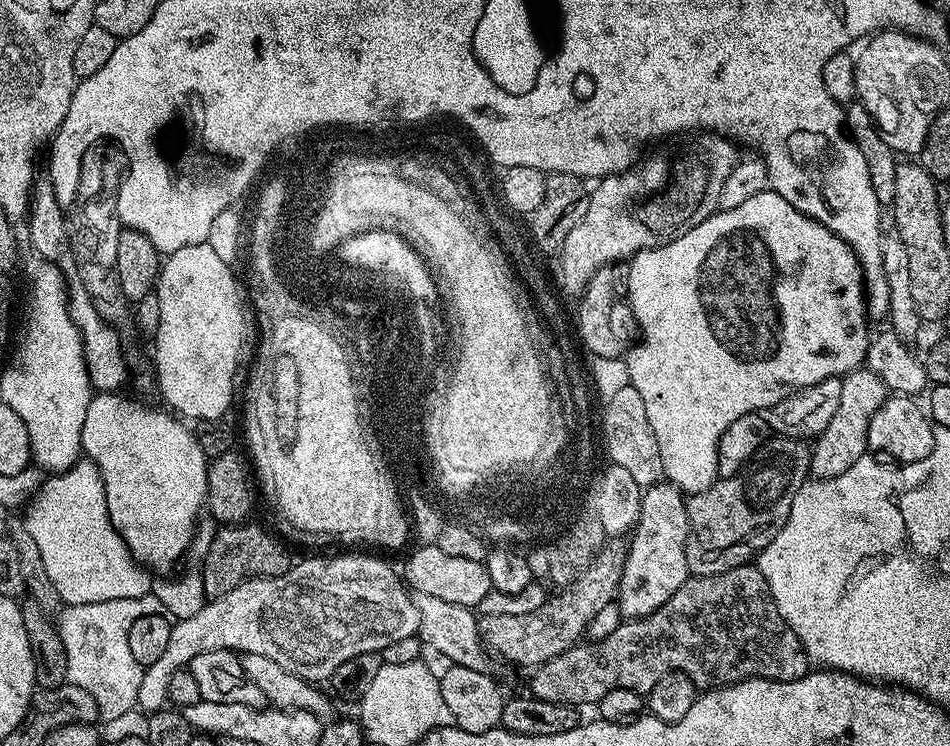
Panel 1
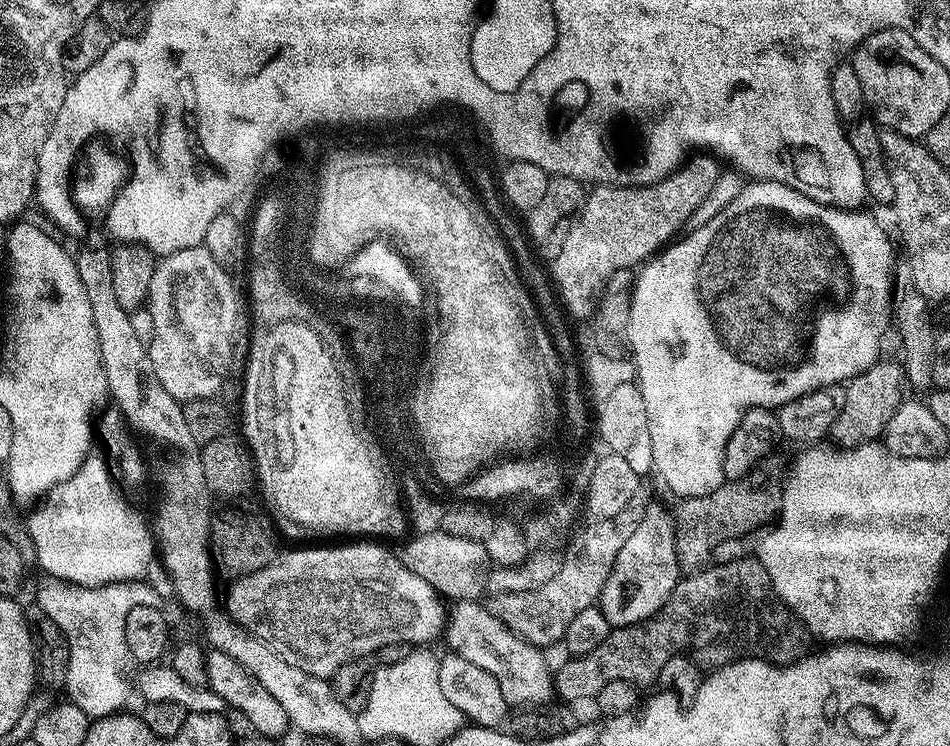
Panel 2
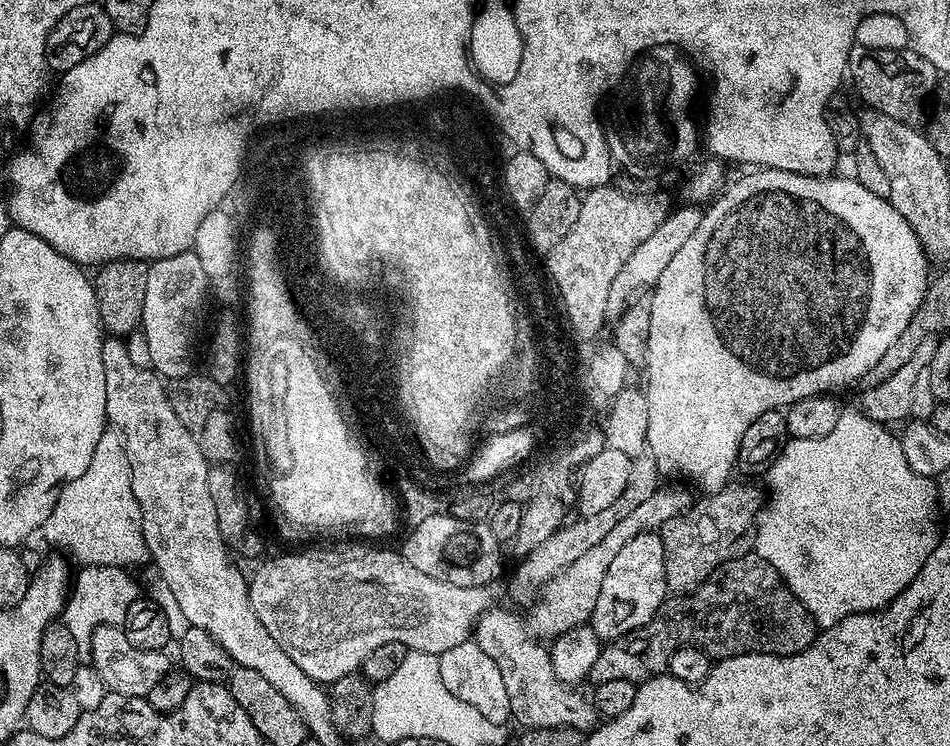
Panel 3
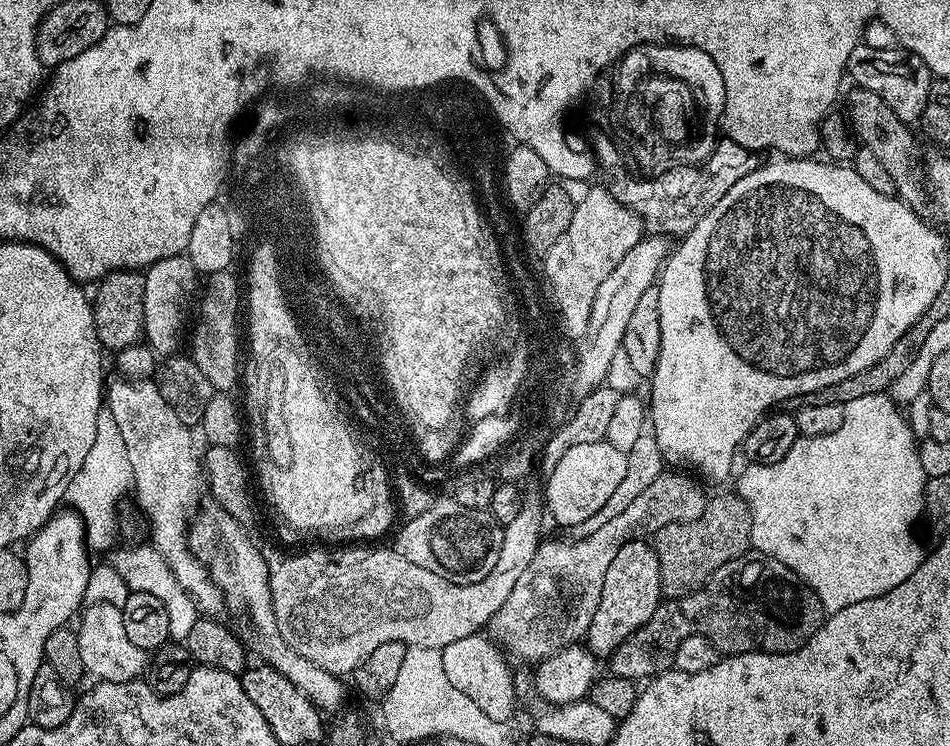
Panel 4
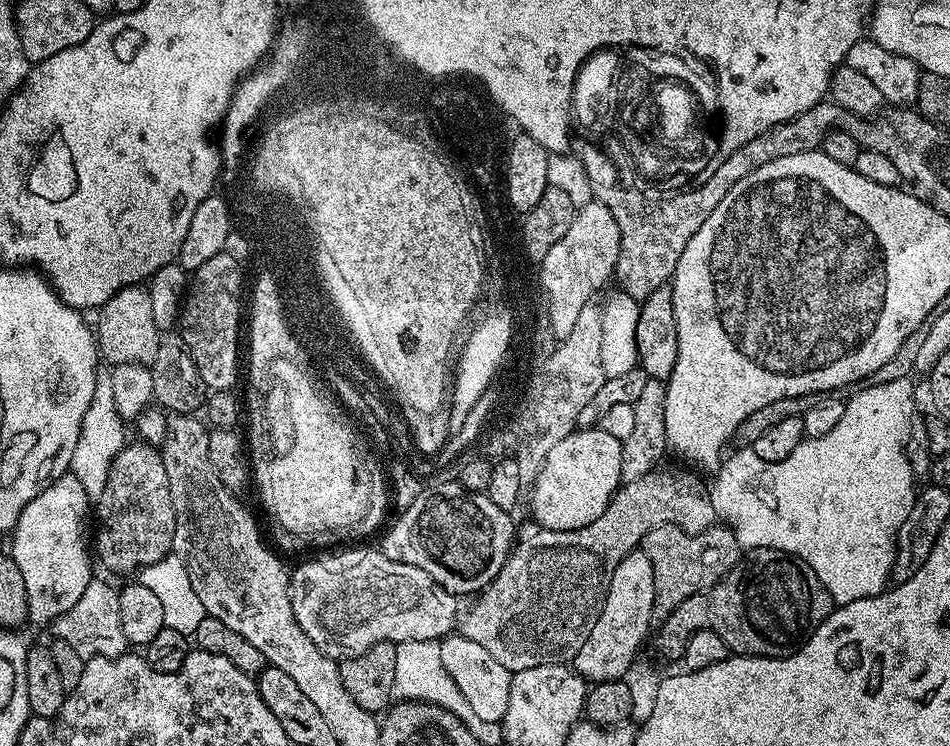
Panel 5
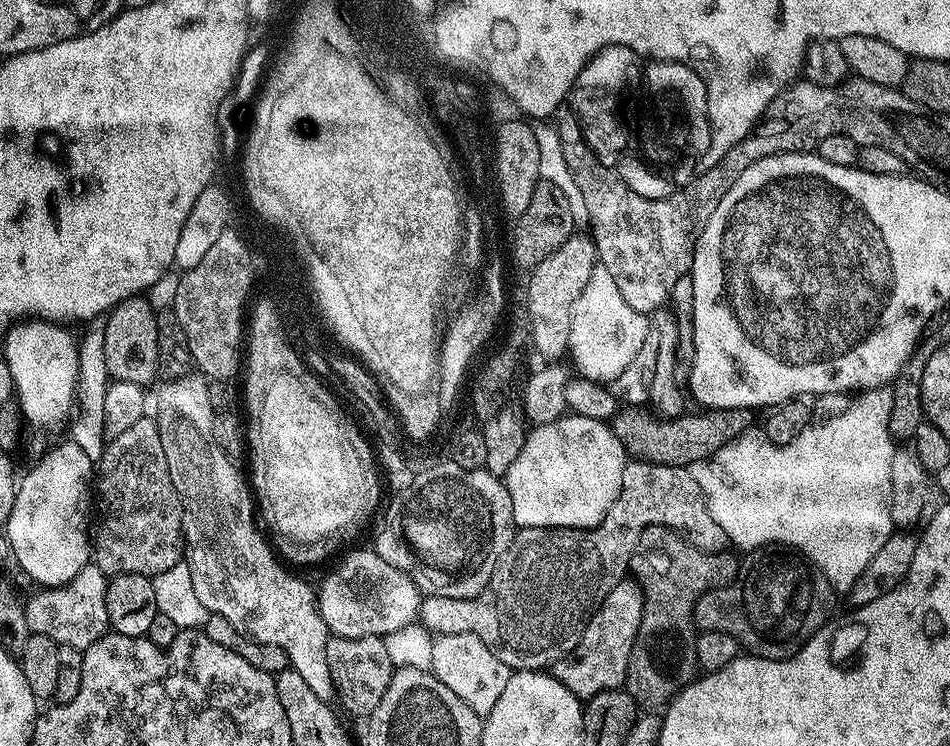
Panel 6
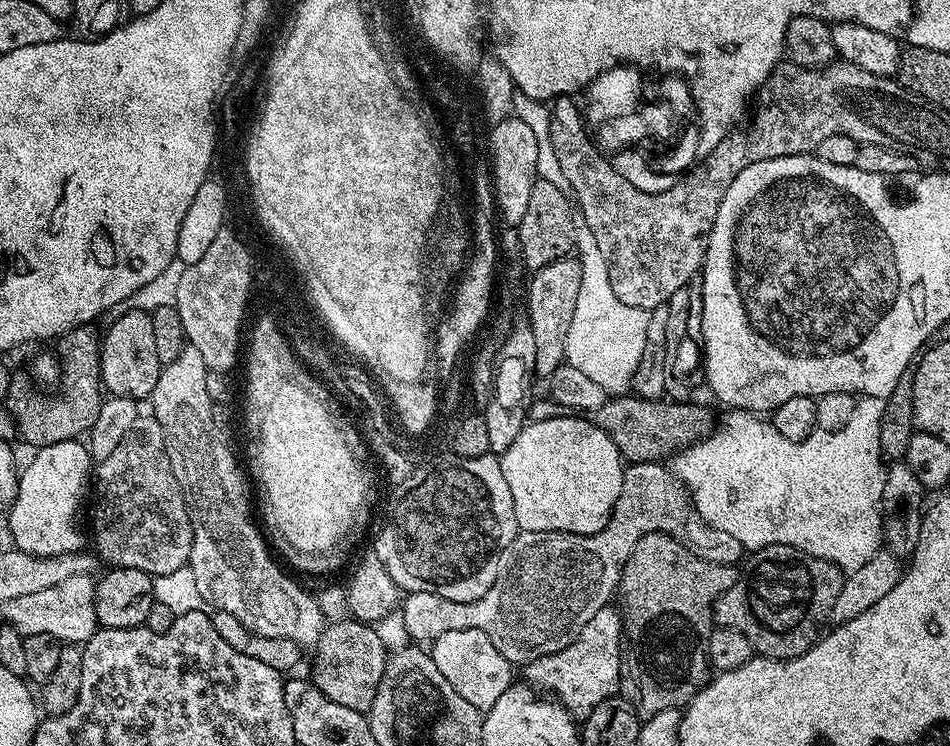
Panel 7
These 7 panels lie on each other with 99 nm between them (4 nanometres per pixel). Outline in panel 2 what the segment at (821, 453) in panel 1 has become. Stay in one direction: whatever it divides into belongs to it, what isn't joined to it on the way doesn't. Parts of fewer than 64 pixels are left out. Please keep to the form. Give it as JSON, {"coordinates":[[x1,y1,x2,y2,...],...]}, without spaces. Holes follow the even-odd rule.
{"coordinates":[[887,358,872,364,862,374,853,380,847,381,844,388,846,402,842,406,842,413,833,428,833,435,846,438,848,442,861,443,865,440,874,440,881,437,884,428,898,410,898,406,906,396,906,377,904,369]]}

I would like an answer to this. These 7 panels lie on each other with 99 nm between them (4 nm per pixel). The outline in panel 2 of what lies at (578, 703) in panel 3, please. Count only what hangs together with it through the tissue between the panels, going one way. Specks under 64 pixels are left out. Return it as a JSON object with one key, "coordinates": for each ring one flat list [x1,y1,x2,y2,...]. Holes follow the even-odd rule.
{"coordinates":[[462,600,451,609,446,622,446,640,448,648,457,652,466,662,474,662,474,666,482,666,482,670,490,670,494,678,498,678,498,686,502,686,502,698,513,709,520,710,525,706,544,706,554,696,554,672,548,669,548,660,539,647,524,640,516,632,509,631,507,625,498,619,491,607,480,600]]}

